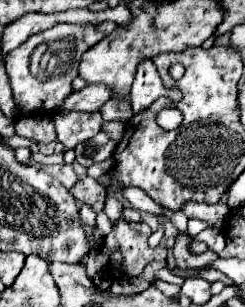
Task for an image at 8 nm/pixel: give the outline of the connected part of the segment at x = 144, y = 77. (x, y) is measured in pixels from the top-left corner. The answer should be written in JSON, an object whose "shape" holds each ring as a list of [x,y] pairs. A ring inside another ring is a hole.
{"shape":[[[152,60],[142,62],[138,66],[136,80],[134,80],[132,92],[130,92],[132,110],[134,112],[142,112],[144,108],[148,108],[154,100],[158,100],[162,96],[170,97],[173,102],[179,102],[182,98],[182,93],[178,88],[172,88],[171,91],[168,91],[162,86],[162,80],[160,80],[158,72],[154,70]]]}

